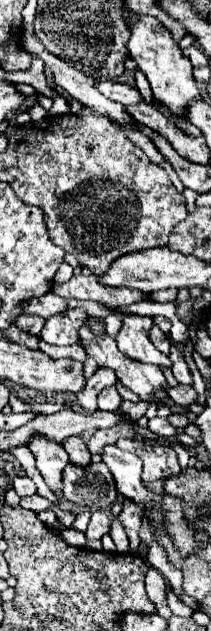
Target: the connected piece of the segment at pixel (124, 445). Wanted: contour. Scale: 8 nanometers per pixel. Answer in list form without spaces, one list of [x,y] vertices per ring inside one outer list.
[[[120,439],[116,443],[120,449],[136,453],[142,461],[144,461],[144,469],[142,469],[142,481],[150,483],[150,481],[164,481],[172,475],[180,473],[180,465],[178,465],[178,457],[170,447],[152,447],[152,445],[144,445],[140,441],[132,441],[132,439]]]

